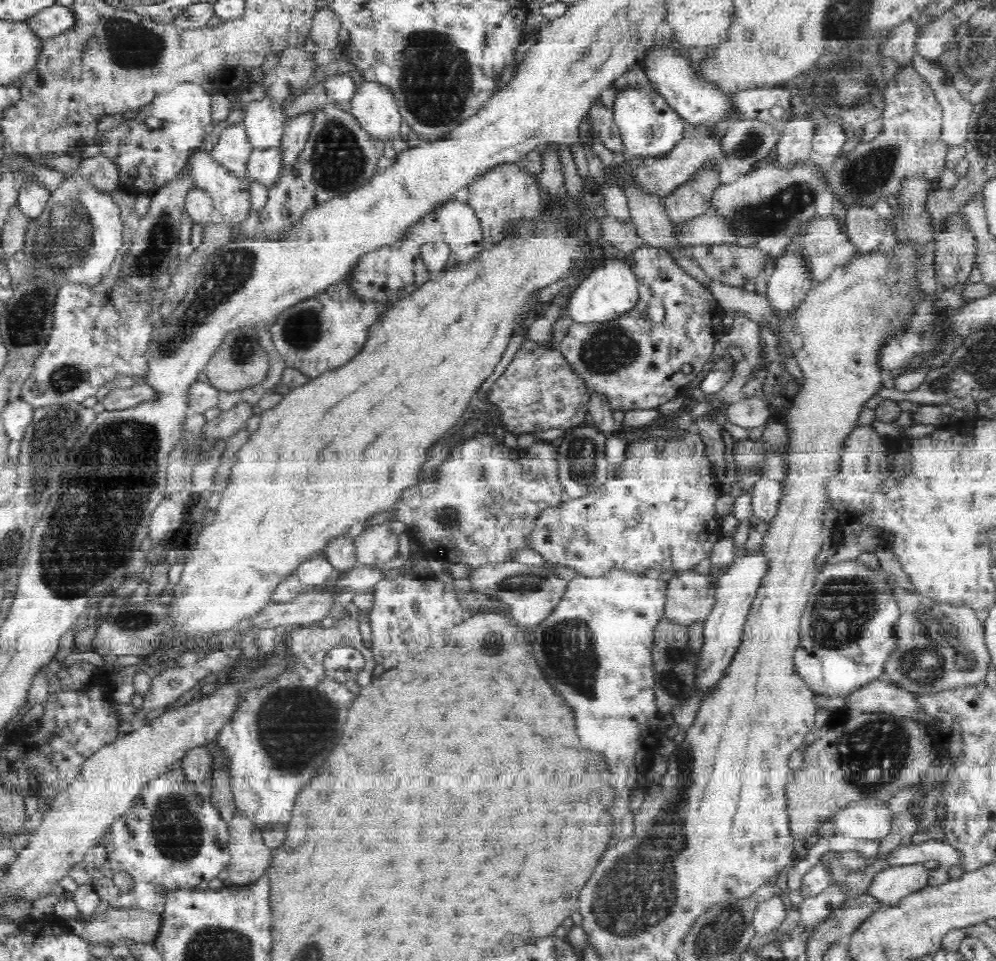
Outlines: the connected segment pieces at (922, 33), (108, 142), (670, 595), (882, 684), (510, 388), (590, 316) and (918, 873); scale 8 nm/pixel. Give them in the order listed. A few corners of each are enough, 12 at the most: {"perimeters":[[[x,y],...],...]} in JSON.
{"perimeters":[[[958,3],[919,27],[916,53],[935,62],[953,44],[960,24],[980,9]],[[186,81],[156,94],[95,151],[130,193],[177,178],[211,125]],[[676,570],[664,620],[688,630],[714,612],[717,579]],[[874,680],[844,694],[851,715],[889,712],[912,719],[914,694]],[[518,348],[484,402],[515,435],[590,425],[563,351]],[[622,255],[572,289],[574,322],[601,323],[637,305],[639,284]],[[922,862],[879,872],[867,890],[883,905],[927,886]]]}

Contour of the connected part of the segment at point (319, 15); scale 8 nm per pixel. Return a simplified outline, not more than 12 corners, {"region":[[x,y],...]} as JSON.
{"region":[[316,10],[311,35],[323,49],[340,45],[341,16]]}

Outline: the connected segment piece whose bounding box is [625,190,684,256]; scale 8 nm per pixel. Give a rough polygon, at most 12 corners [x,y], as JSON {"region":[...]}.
{"region":[[636,190],[625,194],[632,222],[650,246],[675,255],[672,222],[662,198],[648,198]]}

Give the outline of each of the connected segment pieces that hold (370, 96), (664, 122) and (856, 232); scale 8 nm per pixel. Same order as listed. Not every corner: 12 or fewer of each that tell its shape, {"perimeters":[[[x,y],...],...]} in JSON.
{"perimeters":[[[365,79],[350,102],[360,126],[388,141],[403,115],[394,90]],[[618,92],[625,156],[669,152],[686,121],[663,96]],[[871,207],[846,212],[844,233],[860,253],[889,250],[895,229]]]}

